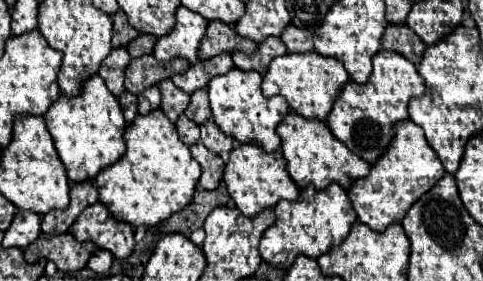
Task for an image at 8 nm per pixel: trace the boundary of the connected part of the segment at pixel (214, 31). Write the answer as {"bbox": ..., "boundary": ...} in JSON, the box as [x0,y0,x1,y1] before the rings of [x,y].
{"bbox":[200,21,258,59],"boundary":[[[210,21],[208,33],[200,45],[200,59],[212,59],[220,53],[234,53],[234,51],[252,55],[258,51],[258,45],[234,33],[230,25],[224,25],[222,21]]]}

